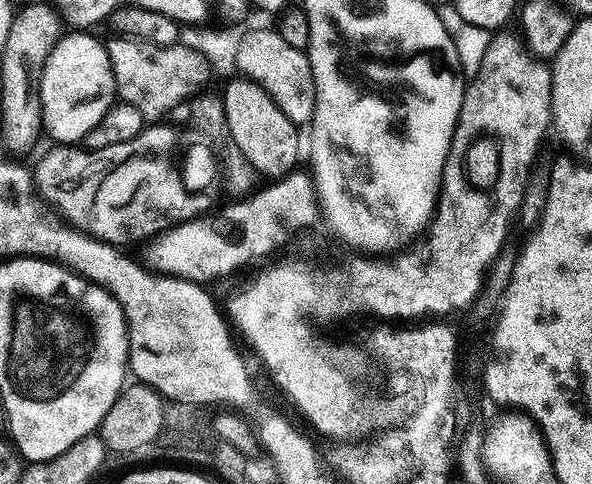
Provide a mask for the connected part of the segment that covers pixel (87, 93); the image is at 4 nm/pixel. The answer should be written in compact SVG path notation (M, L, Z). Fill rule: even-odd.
M62 33L39 70L43 130L57 144L77 144L84 140L117 98L106 43L89 34L92 33Z

